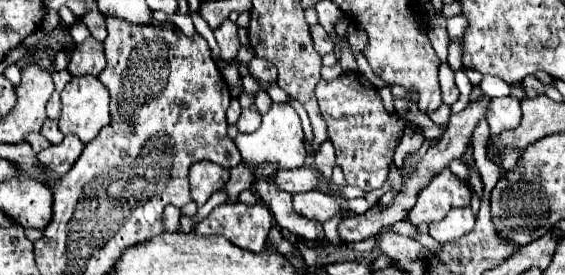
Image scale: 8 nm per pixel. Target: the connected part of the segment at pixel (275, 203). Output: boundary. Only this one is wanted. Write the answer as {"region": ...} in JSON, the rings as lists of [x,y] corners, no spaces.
{"region":[[[258,165],[254,169],[254,175],[256,175],[254,191],[258,193],[260,201],[272,211],[276,223],[282,229],[288,229],[294,235],[302,235],[308,241],[324,239],[324,231],[322,231],[320,221],[304,219],[292,211],[292,195],[278,189],[276,183],[272,181],[276,171],[278,171],[276,165]]]}

